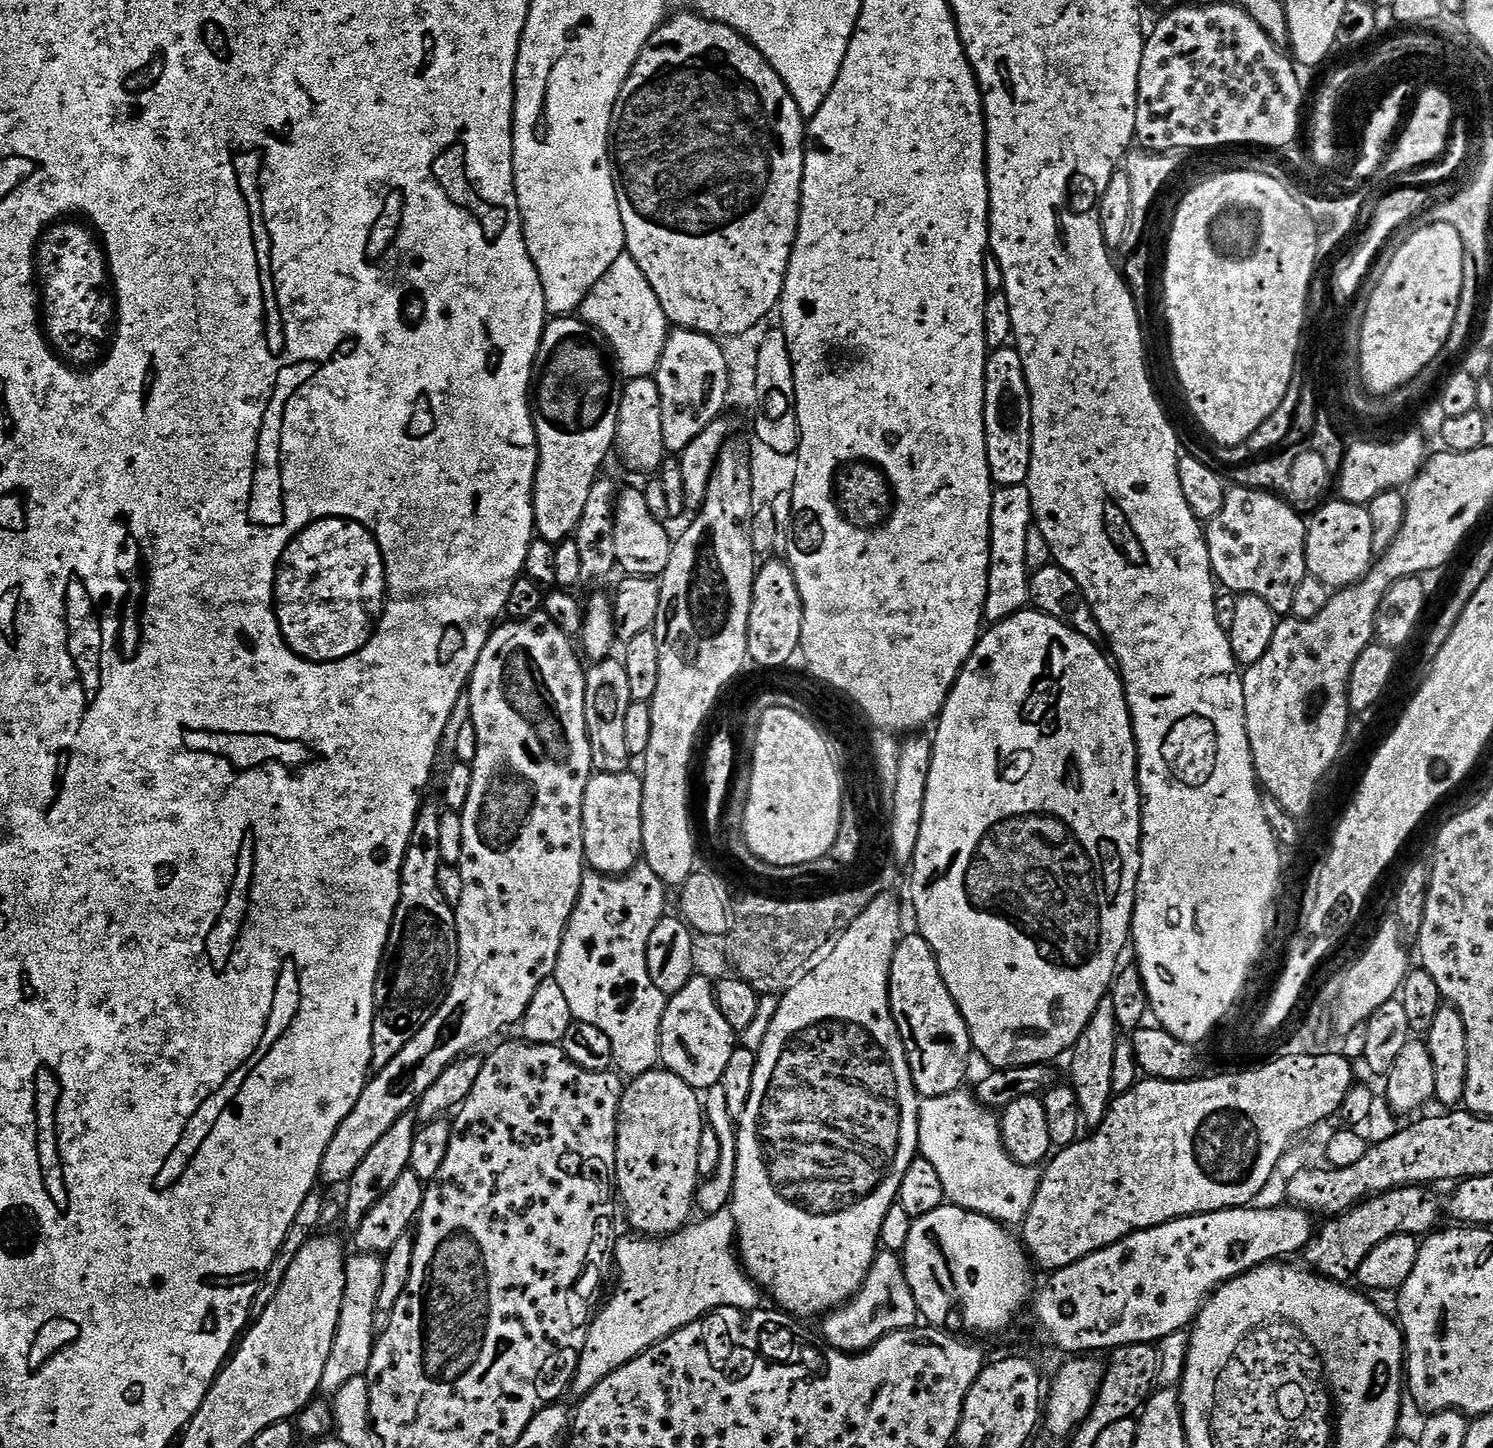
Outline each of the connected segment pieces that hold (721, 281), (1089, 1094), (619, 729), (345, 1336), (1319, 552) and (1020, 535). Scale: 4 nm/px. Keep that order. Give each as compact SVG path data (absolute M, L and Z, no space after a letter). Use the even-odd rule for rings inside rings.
M692 12L665 19L656 33L649 38L632 73L626 78L620 92L618 115L614 120L614 167L622 189L620 213L624 226L627 255L642 266L642 274L650 282L669 325L704 332L713 338L739 338L746 330L765 323L767 316L777 311L784 290L784 279L792 257L792 247L800 225L800 200L804 181L804 153L806 151L806 117L800 113L796 99L782 82L770 62L749 44L739 32L715 18L703 20Z
M1106 998L1094 1010L1090 1022L1072 1045L1073 1066L1070 1071L1070 1087L1076 1094L1076 1103L1080 1105L1080 1114L1085 1125L1094 1130L1108 1113L1108 1105L1114 1099L1112 1079L1114 1078L1115 1048L1118 1041L1118 1029L1114 1018L1114 1002Z
M609 658L593 663L587 669L588 685L586 686L586 726L592 747L592 767L596 772L618 774L629 771L634 757L626 746L626 710L634 703L630 694L630 678L626 676L626 666L619 659Z
M357 1253L345 1261L345 1268L342 1314L339 1315L334 1346L320 1383L320 1392L328 1396L334 1396L351 1378L367 1375L376 1341L377 1298L384 1278L383 1259L375 1253Z
M1333 498L1329 504L1324 504L1312 520L1307 521L1308 574L1318 578L1330 590L1349 588L1357 584L1374 563L1374 530L1370 522L1367 507L1362 504L1351 504L1339 498Z
M1027 486L997 487L992 494L992 561L988 571L988 597L984 603L984 620L1009 620L1016 612L1029 607L1030 569L1026 558L1026 534L1034 526L1032 499Z

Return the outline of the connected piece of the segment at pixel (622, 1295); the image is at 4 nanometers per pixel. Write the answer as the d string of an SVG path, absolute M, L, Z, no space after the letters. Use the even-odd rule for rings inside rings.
M723 1208L717 1215L703 1217L699 1222L700 1224L691 1223L679 1232L669 1235L667 1240L633 1236L634 1238L624 1239L621 1237L617 1241L614 1249L614 1261L616 1260L619 1272L616 1292L602 1314L589 1323L587 1340L581 1348L579 1366L572 1383L573 1393L576 1392L577 1397L586 1396L615 1369L628 1364L658 1341L686 1325L693 1324L717 1308L757 1311L761 1307L761 1289L752 1277L745 1274L734 1251L736 1219L733 1208Z

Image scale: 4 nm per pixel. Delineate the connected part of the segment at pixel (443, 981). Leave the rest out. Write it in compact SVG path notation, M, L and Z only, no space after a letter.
M425 803L419 816L414 822L414 830L410 834L408 849L404 855L404 865L400 871L400 900L396 904L396 913L392 919L392 928L388 931L388 947L386 949L386 980L388 976L388 996L381 995L376 1010L376 1021L372 1031L372 1068L379 1070L393 1060L434 1018L434 1014L448 997L448 989L458 970L460 961L460 943L456 929L456 909L448 903L442 894L438 882L438 870L442 863L440 847L438 846L438 830L440 829L441 813L436 812L432 804Z

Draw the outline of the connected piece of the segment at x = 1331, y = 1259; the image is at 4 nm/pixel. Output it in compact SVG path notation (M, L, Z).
M1428 1186L1392 1188L1388 1192L1381 1192L1379 1196L1361 1200L1356 1207L1329 1219L1329 1224L1313 1235L1302 1253L1303 1259L1308 1259L1313 1264L1309 1265L1329 1280L1351 1281L1362 1262L1366 1262L1366 1254L1370 1254L1370 1250L1378 1246L1378 1242L1386 1242L1386 1238L1391 1236L1420 1238L1439 1225L1436 1223L1440 1220L1440 1210L1442 1214L1442 1200L1440 1204L1439 1198L1431 1191L1433 1189Z

